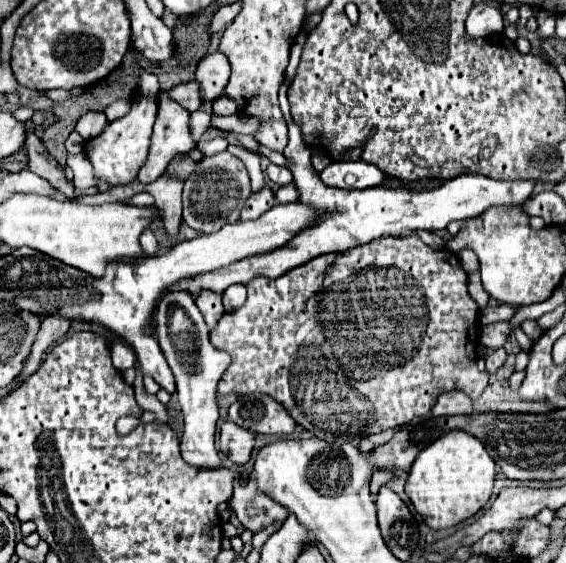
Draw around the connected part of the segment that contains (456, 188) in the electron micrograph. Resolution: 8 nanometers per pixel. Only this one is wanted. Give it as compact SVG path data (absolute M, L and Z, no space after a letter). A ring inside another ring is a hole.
M287 82L279 88L281 112L283 112L287 126L289 126L289 144L283 150L283 156L287 158L285 168L289 168L293 174L293 180L299 190L299 200L315 206L321 212L327 212L327 218L319 224L313 224L313 226L301 230L293 240L289 240L285 246L281 246L277 250L243 258L235 264L229 264L227 268L219 268L215 272L207 272L203 276L195 276L191 280L179 280L179 284L175 284L175 288L169 288L169 290L185 290L191 296L197 296L203 290L223 294L231 284L247 284L255 276L279 278L285 272L317 258L319 254L323 256L329 252L345 252L349 248L355 248L359 244L367 244L367 242L381 238L381 236L405 236L407 230L409 232L415 232L419 228L431 230L431 232L443 230L443 228L447 228L449 222L475 218L491 206L519 206L531 196L531 192L535 188L535 182L531 182L531 180L515 180L515 182L501 180L499 182L499 180L491 180L483 174L457 176L433 190L425 190L419 194L411 192L407 188L385 188L385 186L375 186L375 188L365 188L365 190L349 190L349 192L339 190L339 188L329 188L319 180L319 172L315 172L311 166L311 152L303 144L301 130L293 122L291 112L289 112L287 88L289 88Z

